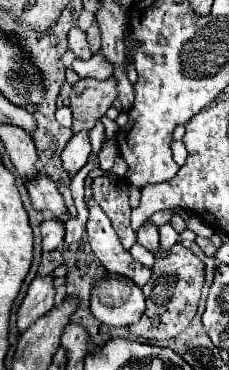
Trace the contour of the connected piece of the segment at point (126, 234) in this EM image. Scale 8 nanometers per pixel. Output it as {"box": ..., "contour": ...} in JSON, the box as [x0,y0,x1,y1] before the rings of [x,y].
{"box":[91,174,135,250],"contour":[[[109,174],[109,176],[93,178],[91,190],[93,190],[93,198],[97,200],[97,204],[111,218],[113,228],[121,238],[121,244],[129,250],[135,244],[135,232],[129,224],[131,206],[127,200],[127,186],[129,184],[125,178]]]}

